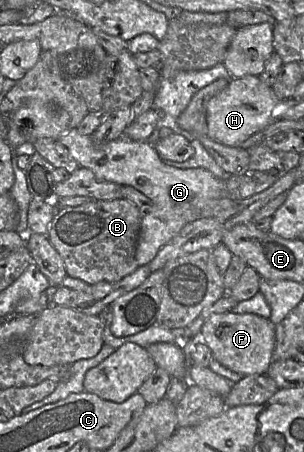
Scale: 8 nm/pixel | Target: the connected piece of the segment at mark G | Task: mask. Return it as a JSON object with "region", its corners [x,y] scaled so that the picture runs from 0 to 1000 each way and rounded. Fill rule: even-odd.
{"region":[[[253,283],[201,299],[191,312],[214,323],[260,369],[296,374],[316,392],[395,412],[434,412],[500,445],[500,460],[474,471],[454,522],[444,571],[454,588],[490,584],[523,553],[549,540],[618,493],[661,482],[671,445],[747,438],[743,389],[734,396],[707,392],[668,372],[586,374],[533,361],[503,321],[480,314],[447,314],[401,301],[336,321],[313,321],[299,301],[266,296]]]}

